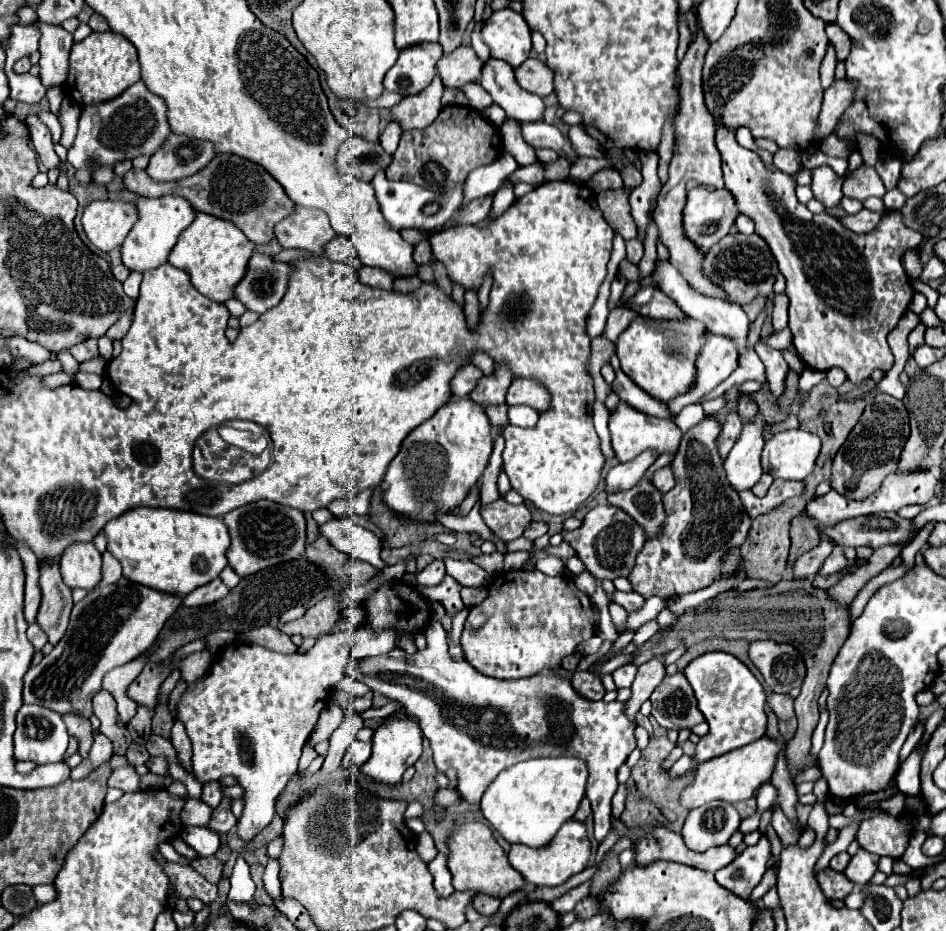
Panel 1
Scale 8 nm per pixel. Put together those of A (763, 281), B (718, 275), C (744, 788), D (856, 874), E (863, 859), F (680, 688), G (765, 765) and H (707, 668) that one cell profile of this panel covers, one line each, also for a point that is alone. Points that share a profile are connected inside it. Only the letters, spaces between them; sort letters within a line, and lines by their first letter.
A B
C G
D E
F
H

